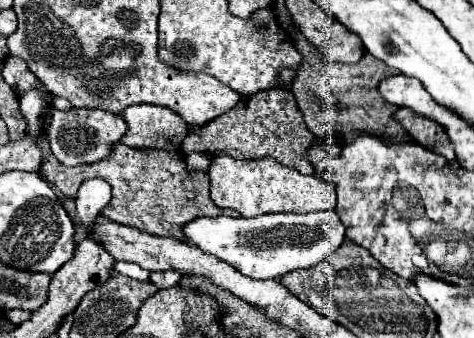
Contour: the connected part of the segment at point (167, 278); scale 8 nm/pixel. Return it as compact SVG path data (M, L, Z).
M164 270L164 272L150 274L150 282L154 282L158 288L170 288L170 286L178 284L180 278L182 278L182 274L178 274L178 270Z

